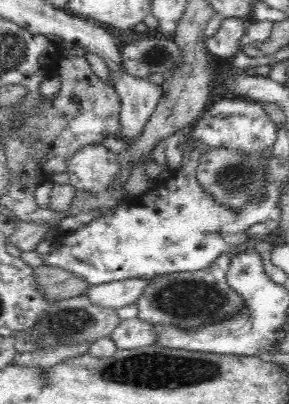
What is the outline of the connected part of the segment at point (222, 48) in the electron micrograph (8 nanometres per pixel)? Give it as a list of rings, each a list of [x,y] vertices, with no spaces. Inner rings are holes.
[[[223,17],[215,35],[205,39],[209,54],[222,59],[235,57],[240,51],[240,38],[244,36],[248,21],[238,17]]]

